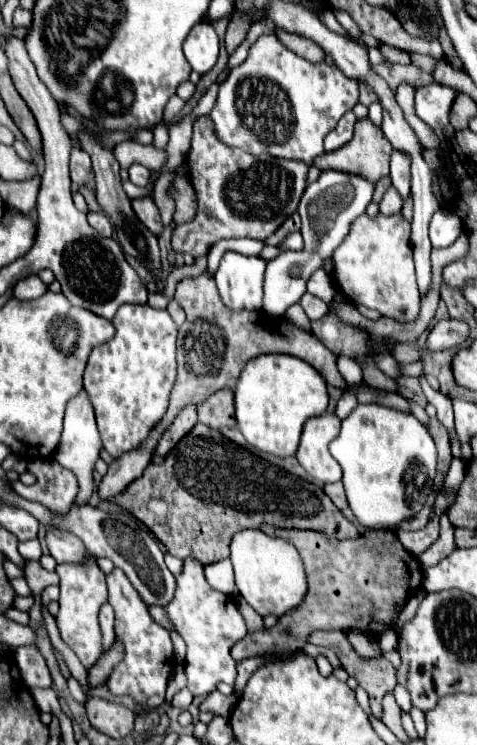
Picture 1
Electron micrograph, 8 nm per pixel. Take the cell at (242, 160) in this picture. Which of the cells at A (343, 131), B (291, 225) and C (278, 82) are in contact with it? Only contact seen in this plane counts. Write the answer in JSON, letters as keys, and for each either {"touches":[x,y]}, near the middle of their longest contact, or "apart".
{"A":"apart","B":{"touches":[269,235]},"C":{"touches":[247,151]}}

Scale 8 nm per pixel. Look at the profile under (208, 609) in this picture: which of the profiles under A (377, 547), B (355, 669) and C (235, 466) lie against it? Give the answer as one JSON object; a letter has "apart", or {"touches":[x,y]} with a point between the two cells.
{"A":{"touches":[233,645]},"B":"apart","C":{"touches":[194,559]}}

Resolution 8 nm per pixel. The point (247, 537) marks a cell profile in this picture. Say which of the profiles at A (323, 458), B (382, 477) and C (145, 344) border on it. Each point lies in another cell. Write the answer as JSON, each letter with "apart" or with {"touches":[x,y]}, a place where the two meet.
{"A":"apart","B":"apart","C":"apart"}

